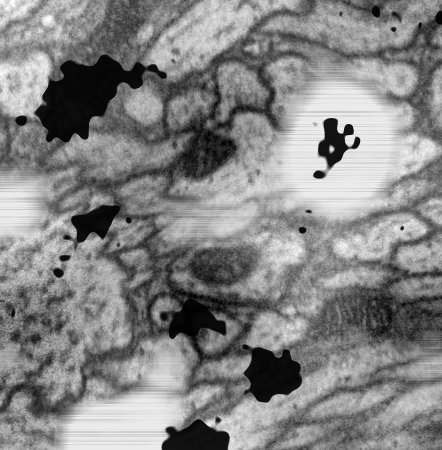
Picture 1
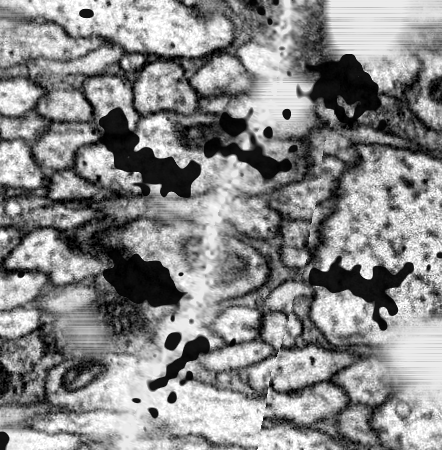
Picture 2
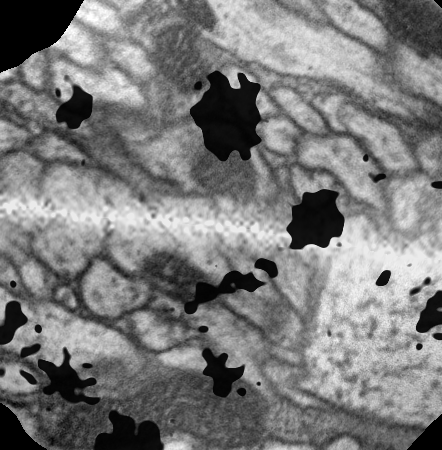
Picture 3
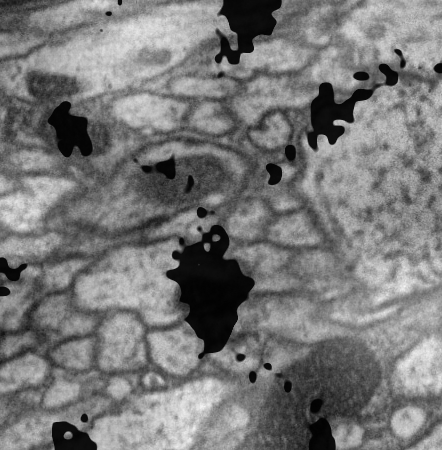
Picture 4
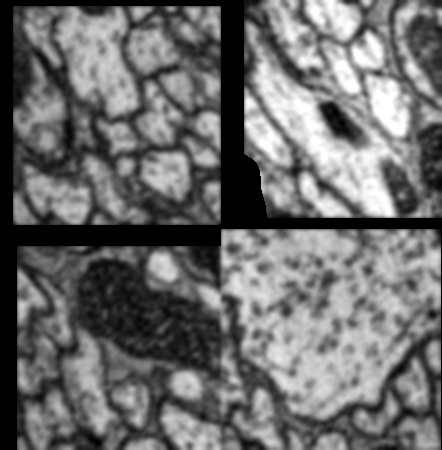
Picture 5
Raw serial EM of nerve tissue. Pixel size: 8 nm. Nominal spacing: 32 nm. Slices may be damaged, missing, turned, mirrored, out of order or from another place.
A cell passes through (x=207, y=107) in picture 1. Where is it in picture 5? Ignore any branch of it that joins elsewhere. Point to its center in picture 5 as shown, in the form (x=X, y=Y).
(x=132, y=395)

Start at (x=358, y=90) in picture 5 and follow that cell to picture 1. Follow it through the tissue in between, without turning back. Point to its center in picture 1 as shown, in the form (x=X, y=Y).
(x=232, y=365)

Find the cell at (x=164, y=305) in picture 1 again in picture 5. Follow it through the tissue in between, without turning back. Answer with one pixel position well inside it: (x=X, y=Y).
(x=329, y=446)

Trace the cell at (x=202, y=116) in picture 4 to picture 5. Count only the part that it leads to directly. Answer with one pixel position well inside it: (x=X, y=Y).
(x=368, y=53)

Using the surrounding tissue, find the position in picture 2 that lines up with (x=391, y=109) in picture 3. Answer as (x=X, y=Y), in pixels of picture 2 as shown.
(x=297, y=435)

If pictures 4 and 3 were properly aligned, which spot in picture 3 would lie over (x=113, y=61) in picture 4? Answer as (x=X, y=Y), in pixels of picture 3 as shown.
(x=254, y=34)

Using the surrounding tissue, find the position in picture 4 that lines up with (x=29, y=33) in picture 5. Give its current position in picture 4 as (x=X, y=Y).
(x=186, y=215)

